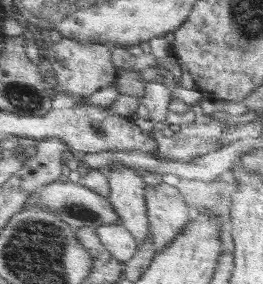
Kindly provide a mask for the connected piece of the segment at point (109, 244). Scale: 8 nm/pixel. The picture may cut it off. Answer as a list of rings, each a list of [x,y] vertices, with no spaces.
[[[121,224],[98,226],[95,232],[103,248],[123,264],[131,261],[139,251],[139,244],[132,236],[132,232]]]

